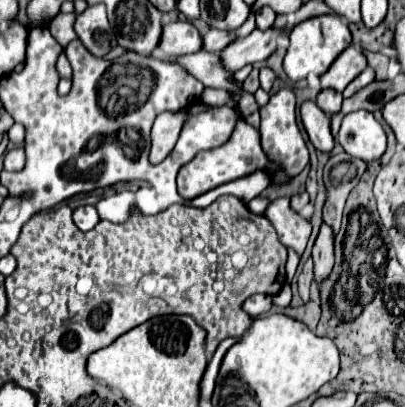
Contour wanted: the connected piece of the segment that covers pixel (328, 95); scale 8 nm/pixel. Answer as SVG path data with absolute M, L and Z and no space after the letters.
M326 89L326 91L320 91L318 97L316 97L316 103L318 107L326 113L326 115L334 115L340 111L342 107L342 93L336 93L332 89Z

